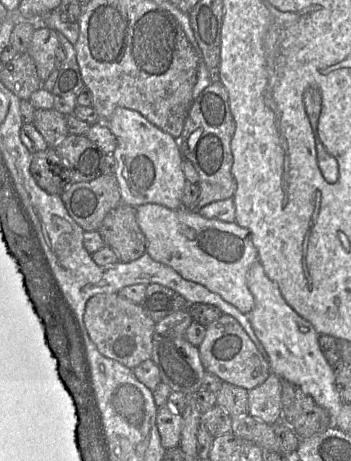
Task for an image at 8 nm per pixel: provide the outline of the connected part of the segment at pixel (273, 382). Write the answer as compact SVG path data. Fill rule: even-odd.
M271 374L267 380L248 393L248 414L274 425L282 418L282 380Z

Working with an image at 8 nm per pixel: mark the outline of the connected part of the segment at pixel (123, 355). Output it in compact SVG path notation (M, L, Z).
M118 293L97 294L86 304L84 322L92 342L103 356L129 369L151 359L156 323L140 304L127 300Z

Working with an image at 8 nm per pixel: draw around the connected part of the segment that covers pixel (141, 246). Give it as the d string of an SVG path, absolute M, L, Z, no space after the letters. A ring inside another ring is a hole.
M120 203L104 218L98 232L106 246L112 248L120 262L132 262L147 249L147 241L137 218L136 207Z

